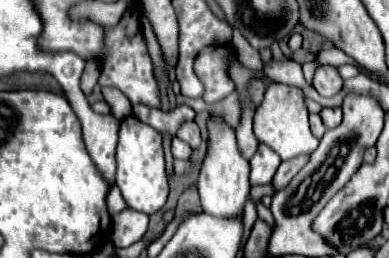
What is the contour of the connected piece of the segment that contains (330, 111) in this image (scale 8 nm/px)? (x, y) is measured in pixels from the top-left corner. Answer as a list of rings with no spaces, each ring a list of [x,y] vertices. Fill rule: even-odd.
[[[324,108],[320,112],[320,118],[326,128],[336,128],[342,122],[342,108]]]

